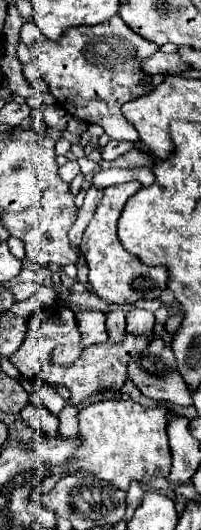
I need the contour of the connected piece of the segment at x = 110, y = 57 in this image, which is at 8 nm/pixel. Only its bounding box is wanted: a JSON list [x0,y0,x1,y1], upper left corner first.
[32,16,158,140]

